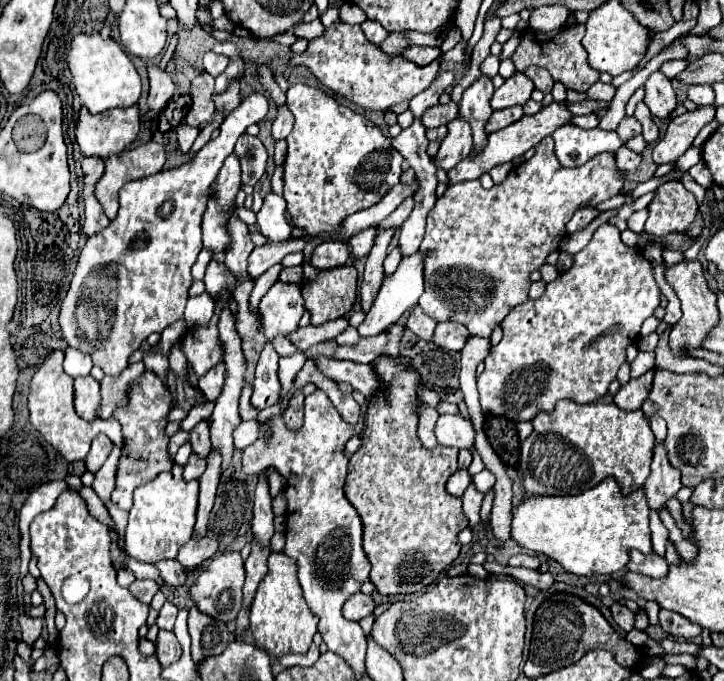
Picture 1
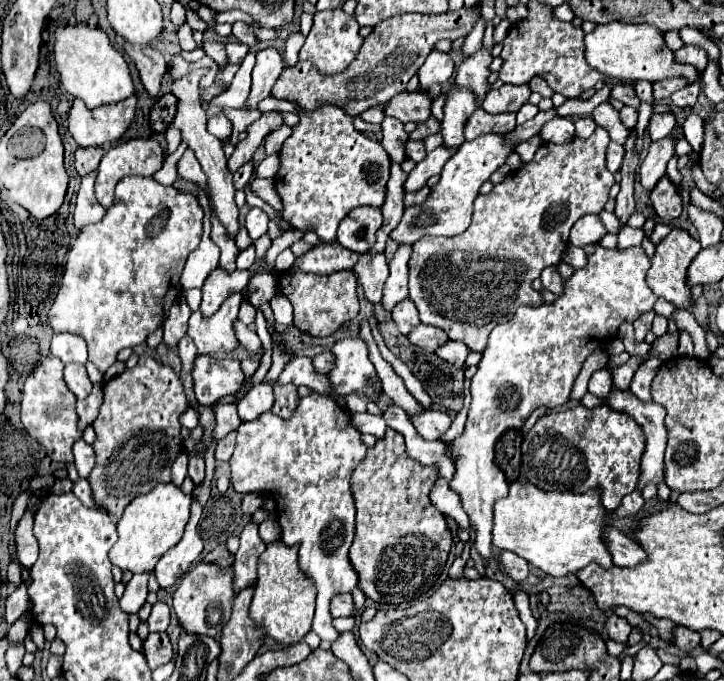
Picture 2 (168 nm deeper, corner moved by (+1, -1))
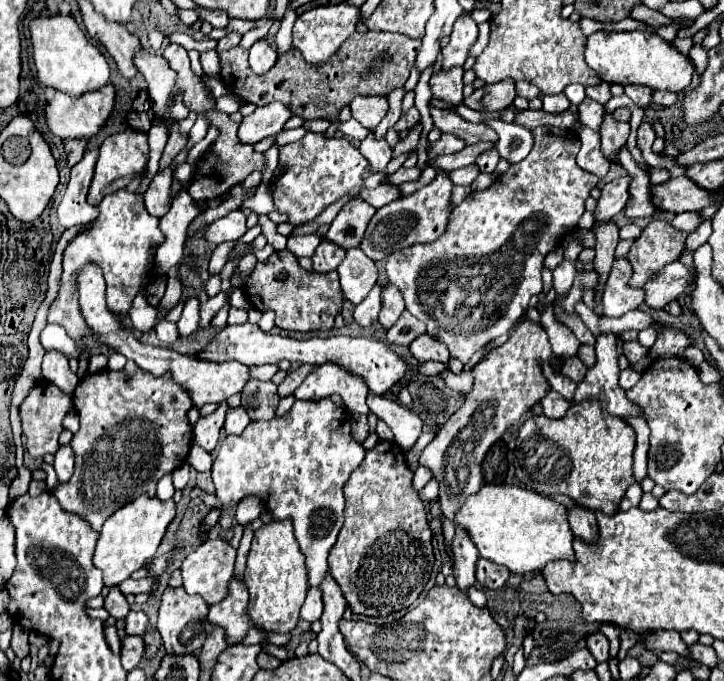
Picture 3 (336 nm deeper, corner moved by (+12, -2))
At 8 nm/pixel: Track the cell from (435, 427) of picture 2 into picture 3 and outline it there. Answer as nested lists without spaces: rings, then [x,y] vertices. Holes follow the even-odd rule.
[[[368,392],[368,408],[378,416],[378,420],[386,422],[390,430],[394,432],[394,442],[406,452],[410,450],[418,436],[422,434],[422,420],[408,408],[400,406],[396,400],[390,400],[386,396],[376,396]]]

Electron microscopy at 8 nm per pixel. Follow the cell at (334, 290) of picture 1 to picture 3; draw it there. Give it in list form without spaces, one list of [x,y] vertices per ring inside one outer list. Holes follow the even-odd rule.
[[[278,250],[266,262],[258,262],[248,276],[244,292],[256,310],[276,312],[276,326],[298,332],[330,330],[334,326],[334,316],[340,314],[344,302],[336,272],[310,274],[300,268],[298,258],[292,258],[288,250]]]

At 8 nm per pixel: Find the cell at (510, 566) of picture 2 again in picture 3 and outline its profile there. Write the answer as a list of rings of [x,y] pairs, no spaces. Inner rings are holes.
[[[480,558],[476,562],[476,582],[484,588],[490,588],[490,590],[502,588],[504,582],[508,580],[508,576],[510,576],[510,572],[504,566],[498,566],[484,558]]]

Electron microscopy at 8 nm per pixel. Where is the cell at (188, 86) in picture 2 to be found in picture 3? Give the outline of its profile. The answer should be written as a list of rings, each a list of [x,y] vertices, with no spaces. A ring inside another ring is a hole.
[[[140,48],[136,54],[136,70],[148,82],[148,96],[152,98],[156,108],[166,108],[170,102],[170,92],[174,90],[176,72],[168,68],[168,62],[154,52]]]

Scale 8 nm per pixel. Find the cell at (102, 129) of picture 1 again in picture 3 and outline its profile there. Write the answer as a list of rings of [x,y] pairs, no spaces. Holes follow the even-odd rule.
[[[112,84],[102,86],[100,90],[92,90],[88,94],[82,94],[80,98],[72,98],[64,92],[56,92],[54,98],[46,104],[46,124],[54,136],[60,136],[62,140],[66,138],[90,138],[94,136],[110,116],[114,106],[114,88]]]

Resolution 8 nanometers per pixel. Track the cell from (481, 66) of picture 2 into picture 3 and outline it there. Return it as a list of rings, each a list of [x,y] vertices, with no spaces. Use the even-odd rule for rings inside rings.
[[[466,12],[464,16],[460,16],[454,26],[452,26],[452,34],[450,34],[450,42],[446,48],[442,48],[442,68],[450,70],[452,66],[462,66],[464,60],[468,58],[468,50],[472,46],[472,42],[476,42],[476,22],[470,18],[470,14]]]

